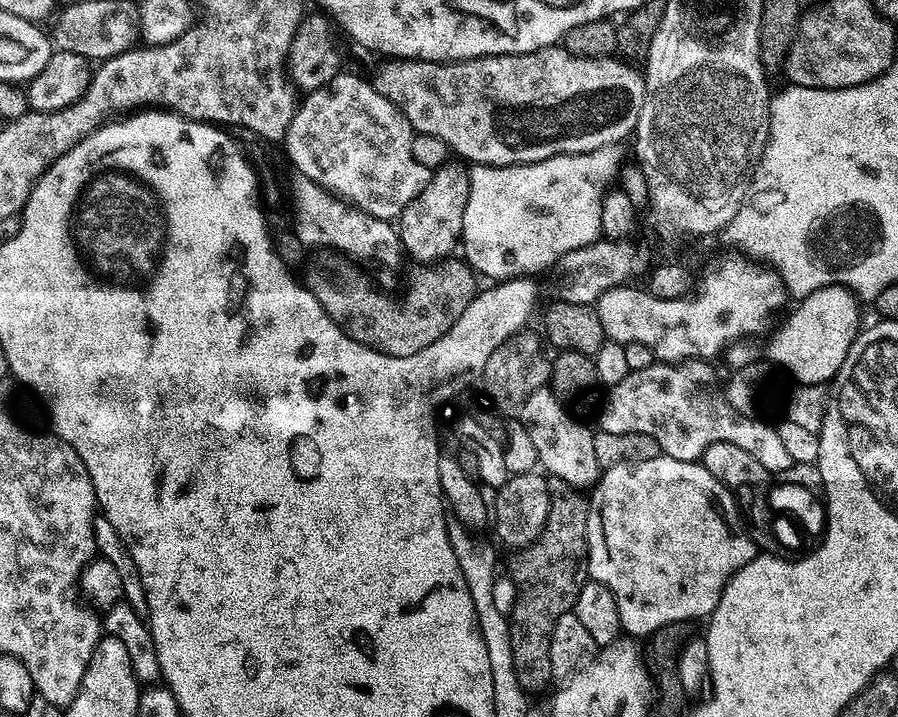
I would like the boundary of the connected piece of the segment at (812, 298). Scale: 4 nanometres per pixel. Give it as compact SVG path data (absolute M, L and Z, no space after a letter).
M837 284L805 296L797 304L800 305L780 325L775 325L776 333L774 328L767 337L767 359L773 365L781 364L797 380L797 385L827 385L838 374L842 362L846 362L846 354L850 354L850 346L856 340L857 332L861 331L861 305L848 289Z

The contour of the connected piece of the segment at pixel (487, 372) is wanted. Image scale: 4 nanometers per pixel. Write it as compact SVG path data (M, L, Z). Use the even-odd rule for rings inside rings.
M530 330L515 332L506 342L502 342L502 346L498 346L498 350L494 350L494 354L490 354L490 362L484 364L484 392L496 403L495 411L505 417L515 417L526 398L551 381L552 361L549 353L544 353L545 341L537 333L536 336Z

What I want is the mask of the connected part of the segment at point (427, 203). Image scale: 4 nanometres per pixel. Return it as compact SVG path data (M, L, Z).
M449 160L435 169L427 186L404 207L398 217L398 231L403 249L419 263L435 263L449 257L459 245L462 234L462 216L469 201L471 173L465 163Z

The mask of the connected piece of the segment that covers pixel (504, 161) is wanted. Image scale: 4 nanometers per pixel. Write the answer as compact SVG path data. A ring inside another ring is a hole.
M563 46L543 48L537 52L527 52L517 56L479 56L473 60L453 60L441 62L439 60L402 60L392 58L377 76L371 77L372 85L408 119L413 133L434 134L434 138L442 138L446 146L457 157L466 161L469 165L487 164L490 168L502 166L514 166L515 164L533 164L542 162L546 158L555 156L575 156L577 152L593 152L602 146L620 144L624 139L631 137L636 130L638 114L642 114L642 102L644 101L644 74L639 67L612 56L578 56L568 51Z

